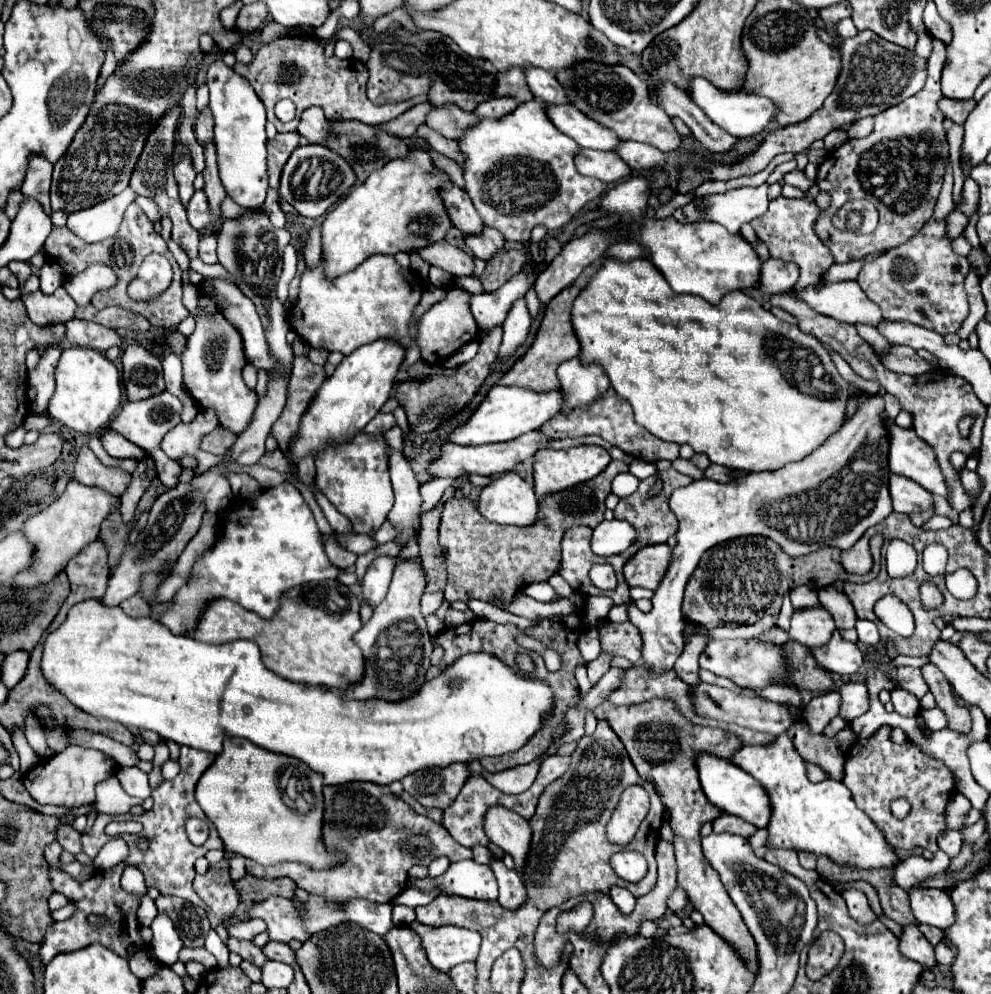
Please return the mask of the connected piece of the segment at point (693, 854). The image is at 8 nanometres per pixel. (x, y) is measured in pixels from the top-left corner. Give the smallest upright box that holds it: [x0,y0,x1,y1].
[596,700,756,972]

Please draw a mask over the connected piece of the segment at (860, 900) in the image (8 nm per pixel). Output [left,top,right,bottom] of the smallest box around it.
[842,889,877,924]

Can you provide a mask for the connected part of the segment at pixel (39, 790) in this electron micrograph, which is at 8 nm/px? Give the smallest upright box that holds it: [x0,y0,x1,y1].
[22,746,118,806]

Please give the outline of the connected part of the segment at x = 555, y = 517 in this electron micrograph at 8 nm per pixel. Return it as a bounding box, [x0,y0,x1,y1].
[440,460,628,604]

